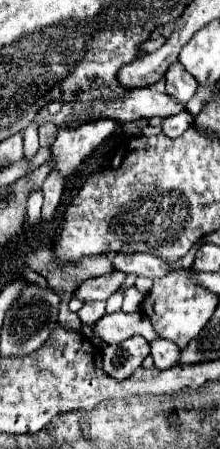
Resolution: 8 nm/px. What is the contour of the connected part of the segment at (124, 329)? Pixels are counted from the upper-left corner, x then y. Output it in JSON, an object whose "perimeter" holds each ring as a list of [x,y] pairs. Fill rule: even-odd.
{"perimeter":[[[139,311],[107,313],[97,323],[83,325],[81,333],[85,337],[101,337],[109,345],[117,345],[133,335],[143,335],[147,341],[157,339],[157,333],[153,331],[149,317],[145,317],[145,313],[139,313]]]}

